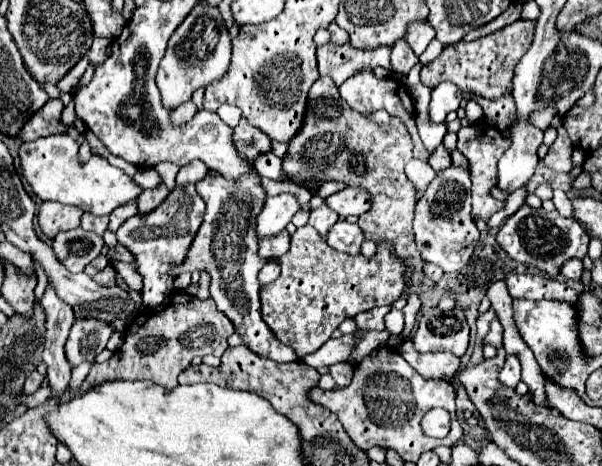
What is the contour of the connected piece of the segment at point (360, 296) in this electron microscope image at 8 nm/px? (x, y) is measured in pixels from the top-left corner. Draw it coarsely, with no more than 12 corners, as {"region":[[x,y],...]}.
{"region":[[291,234],[261,316],[299,358],[403,294],[391,242],[347,256]]}

